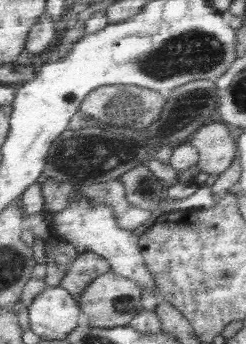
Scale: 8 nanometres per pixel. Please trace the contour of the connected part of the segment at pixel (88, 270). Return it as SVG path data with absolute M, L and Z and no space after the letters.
M83 252L74 259L72 266L61 279L60 286L76 300L94 279L108 272L111 269L105 258L92 252Z

